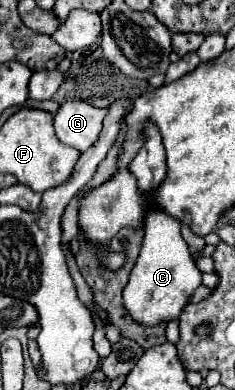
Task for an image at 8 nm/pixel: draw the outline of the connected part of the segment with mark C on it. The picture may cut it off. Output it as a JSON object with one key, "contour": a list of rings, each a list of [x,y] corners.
{"contour":[[[149,205],[143,219],[143,245],[137,263],[131,271],[129,283],[123,289],[123,301],[131,317],[143,325],[177,319],[183,305],[187,305],[195,287],[201,285],[201,271],[197,269],[189,245],[181,237],[181,223],[163,209]]]}

